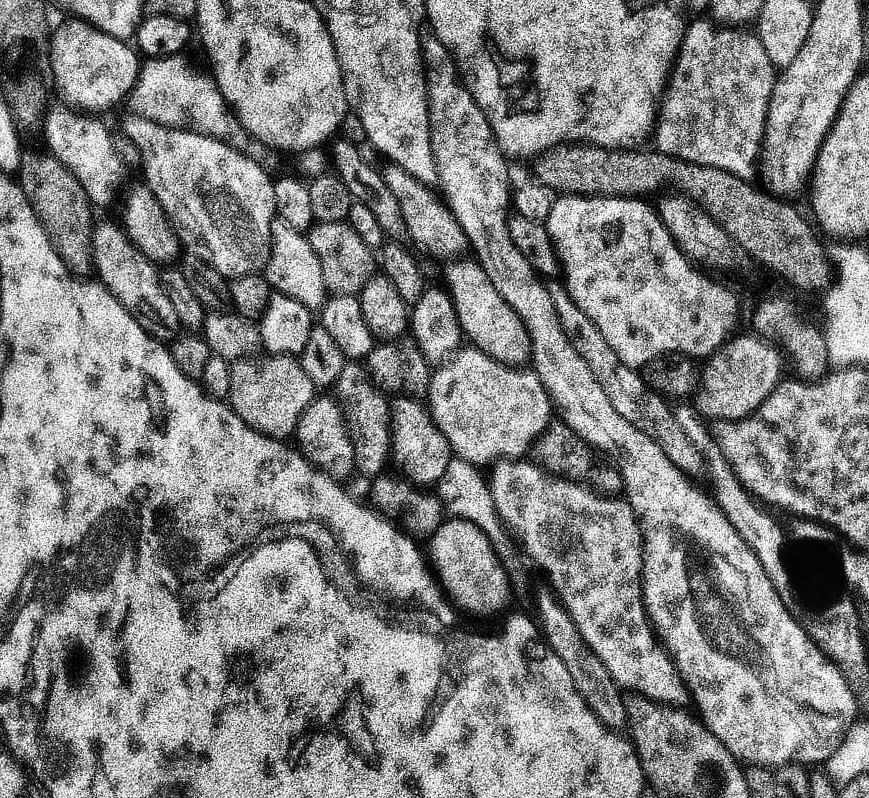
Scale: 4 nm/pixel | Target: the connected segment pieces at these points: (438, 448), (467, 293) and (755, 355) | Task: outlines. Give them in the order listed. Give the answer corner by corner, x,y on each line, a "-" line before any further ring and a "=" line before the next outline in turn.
402,396
390,402
391,433
393,435
391,455
401,475
418,488
432,488
440,483
448,470
454,453
445,436
438,430
425,405
=
452,260
444,270
445,289
452,299
463,337
502,366
520,368
529,361
529,340
523,324
494,289
479,263
=
755,334
747,335
737,335
727,347
703,365
702,383
694,401
700,407
701,414
709,416
712,422
748,419
781,387
780,379
784,376
784,364
786,365
781,349

